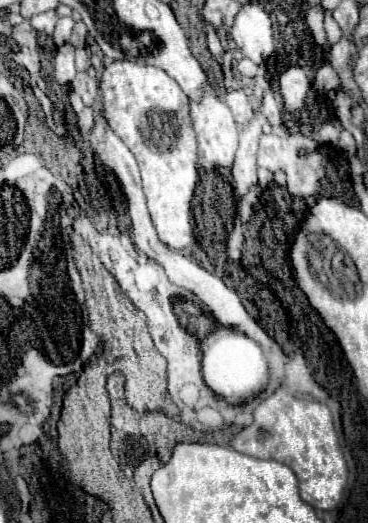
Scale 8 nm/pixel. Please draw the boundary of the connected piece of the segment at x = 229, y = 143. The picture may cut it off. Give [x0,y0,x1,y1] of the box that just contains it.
[189,90,239,166]

